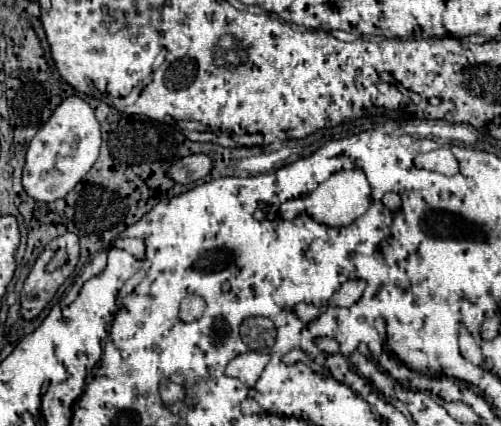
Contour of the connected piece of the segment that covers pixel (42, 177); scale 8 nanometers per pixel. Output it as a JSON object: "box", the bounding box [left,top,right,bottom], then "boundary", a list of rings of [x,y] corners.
{"box":[22,97,100,201],"boundary":[[[80,97],[64,99],[46,121],[46,125],[34,135],[24,163],[22,185],[26,193],[36,201],[54,201],[64,197],[74,185],[92,169],[100,149],[100,123],[92,107]]]}

